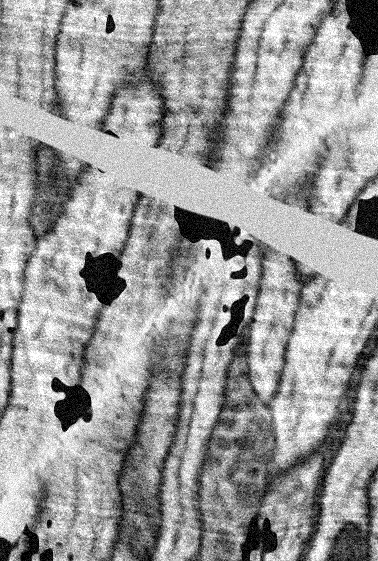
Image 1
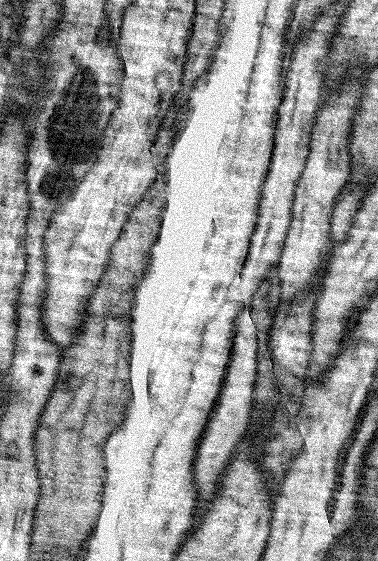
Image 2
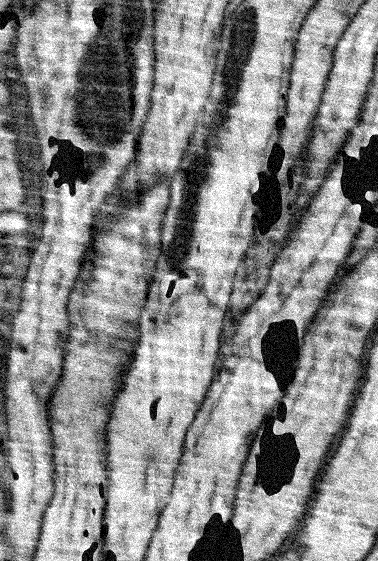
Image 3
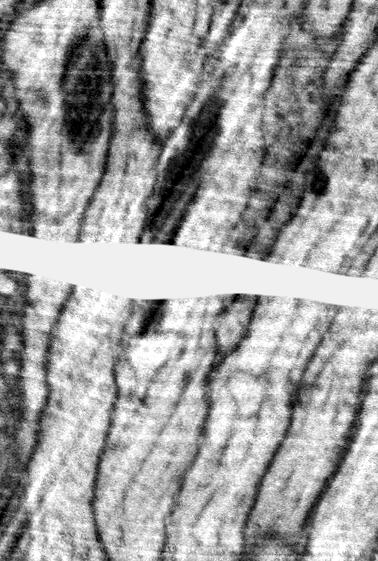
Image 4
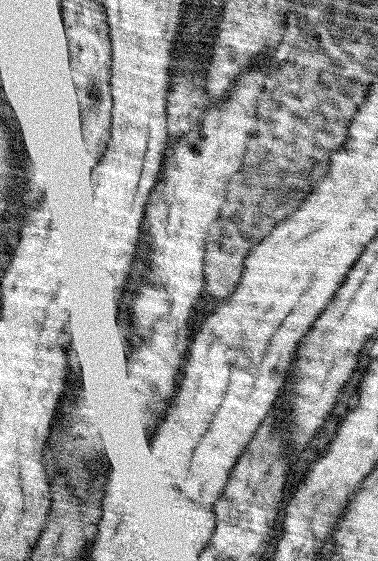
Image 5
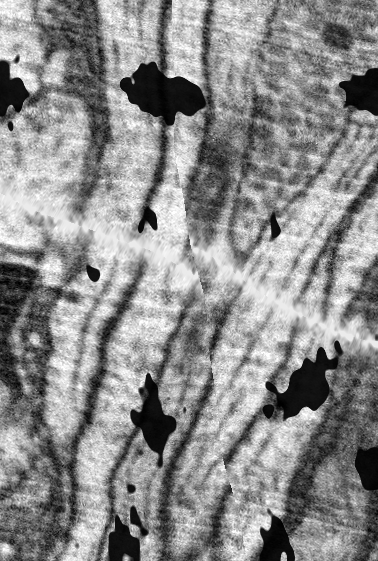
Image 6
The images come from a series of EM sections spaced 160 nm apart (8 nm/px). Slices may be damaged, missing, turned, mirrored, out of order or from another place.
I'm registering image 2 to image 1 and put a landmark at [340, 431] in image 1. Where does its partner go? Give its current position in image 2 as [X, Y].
[361, 395]

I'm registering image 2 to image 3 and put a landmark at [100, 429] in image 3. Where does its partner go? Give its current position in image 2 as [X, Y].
[95, 446]

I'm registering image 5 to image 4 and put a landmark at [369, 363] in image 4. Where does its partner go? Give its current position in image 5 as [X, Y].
[368, 339]

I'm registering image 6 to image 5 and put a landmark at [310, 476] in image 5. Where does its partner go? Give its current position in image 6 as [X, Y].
[328, 457]

